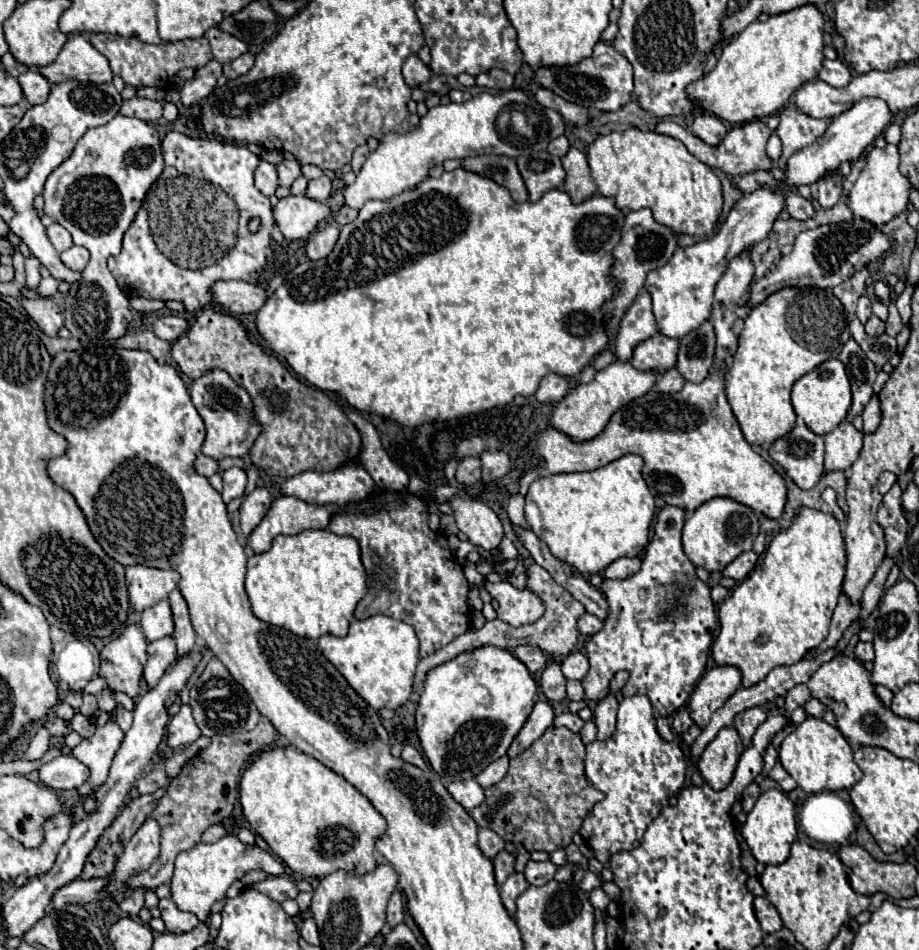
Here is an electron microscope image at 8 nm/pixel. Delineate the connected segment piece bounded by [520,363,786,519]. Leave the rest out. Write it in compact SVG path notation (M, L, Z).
M716 363L716 367L722 369L712 369L710 375L702 383L686 383L682 391L664 395L656 389L646 393L644 397L628 403L626 407L618 409L608 427L600 433L600 437L586 441L586 443L574 443L570 441L564 433L548 427L542 433L534 437L530 443L532 457L530 463L532 467L524 473L520 481L520 495L526 497L528 487L532 481L544 475L554 475L554 473L578 473L578 471L594 471L610 461L620 459L622 455L636 453L644 459L644 479L650 487L650 491L660 497L666 505L676 505L684 509L686 513L692 513L698 509L702 503L714 499L714 497L730 497L742 505L748 505L752 511L766 515L766 517L780 517L784 513L786 505L786 481L784 477L768 463L764 461L758 453L752 451L752 447L746 443L740 425L726 401L724 393L724 375L726 375L726 363Z

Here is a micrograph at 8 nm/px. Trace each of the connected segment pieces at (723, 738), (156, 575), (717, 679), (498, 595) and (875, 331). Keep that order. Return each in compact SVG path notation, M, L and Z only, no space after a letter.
M734 725L720 729L716 739L706 745L706 749L698 759L698 769L704 781L716 791L724 789L732 781L734 769L742 753L744 753L744 745Z
M146 565L126 567L126 587L132 607L144 611L160 599L168 599L170 591L178 585L178 579L180 575L174 569L152 569Z
M730 665L712 667L710 671L706 671L688 701L688 713L700 729L704 729L712 713L720 709L728 701L728 697L732 697L732 693L736 693L740 681L740 671Z
M506 581L500 583L486 583L484 585L488 589L488 593L498 601L498 619L508 621L508 625L530 625L532 621L538 621L544 615L544 603L540 601L540 597L536 597L536 593L532 593L530 589L516 589Z
M872 315L864 327L866 327L868 335L882 335L886 331L886 323L876 315Z

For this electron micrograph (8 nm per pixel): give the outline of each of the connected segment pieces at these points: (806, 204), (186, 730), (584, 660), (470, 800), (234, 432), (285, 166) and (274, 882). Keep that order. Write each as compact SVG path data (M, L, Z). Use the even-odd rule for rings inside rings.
M786 191L786 209L798 221L808 221L816 213L814 207L812 207L812 203L808 199L804 199L798 193L790 193L790 191Z
M186 703L180 707L178 715L174 715L168 723L168 747L180 749L194 743L200 737L200 729L192 717L192 707Z
M574 651L570 653L564 661L562 661L562 673L566 675L566 679L582 679L590 669L590 663L588 663L588 657Z
M468 779L468 781L456 781L450 783L448 787L450 795L468 811L472 813L474 807L478 807L484 801L484 789L478 785L478 781Z
M212 369L192 381L190 397L206 425L206 441L202 445L204 455L222 461L226 457L244 457L250 453L250 447L262 433L262 425L256 421L252 399L244 387L236 385L226 371Z
M294 159L292 161L282 161L278 165L278 177L280 177L282 187L290 187L298 177L302 177L298 161L294 161Z
M268 877L262 883L254 885L254 889L258 889L260 893L272 897L278 903L282 903L286 899L296 899L298 897L298 889L296 889L294 881L290 881L286 877Z

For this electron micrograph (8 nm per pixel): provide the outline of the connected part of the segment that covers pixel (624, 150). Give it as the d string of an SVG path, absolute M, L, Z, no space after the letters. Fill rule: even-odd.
M630 127L626 131L610 131L608 135L598 137L588 147L588 163L592 169L592 177L598 185L598 193L604 197L612 197L620 211L638 211L642 207L648 207L652 209L654 219L660 225L668 225L668 229L672 229L674 233L684 233L692 237L712 235L718 215L722 211L722 185L714 171L706 163L698 161L682 141L638 127Z

